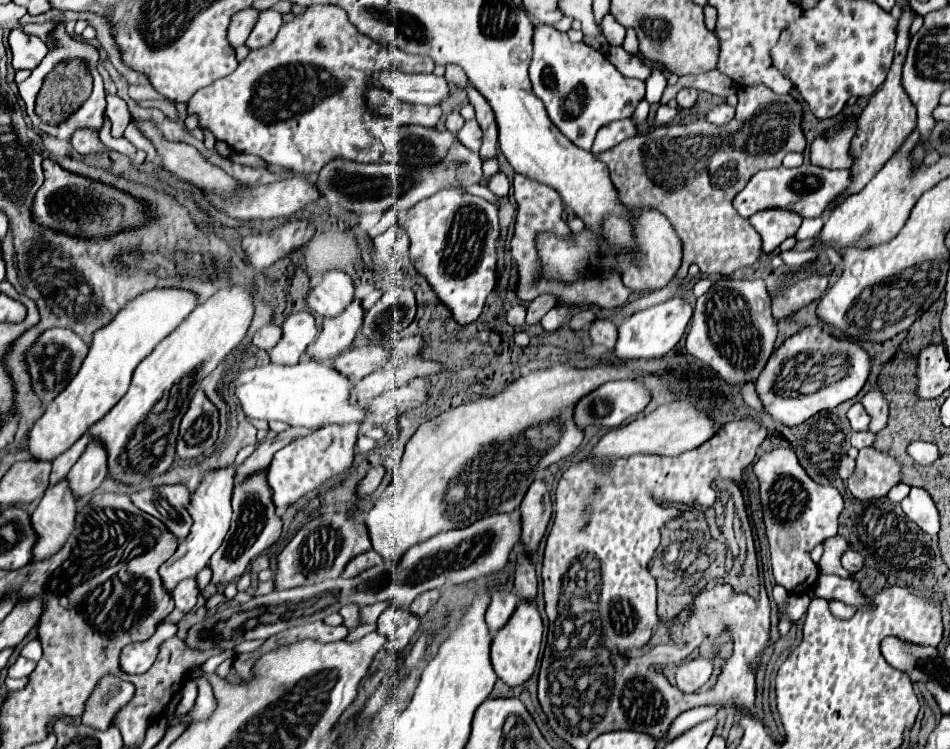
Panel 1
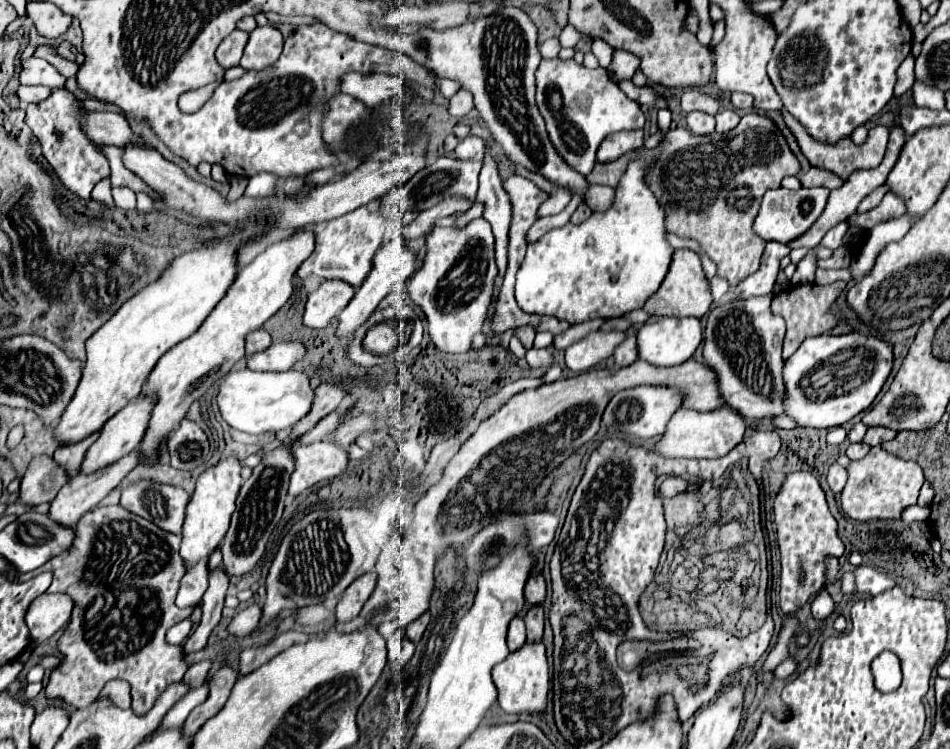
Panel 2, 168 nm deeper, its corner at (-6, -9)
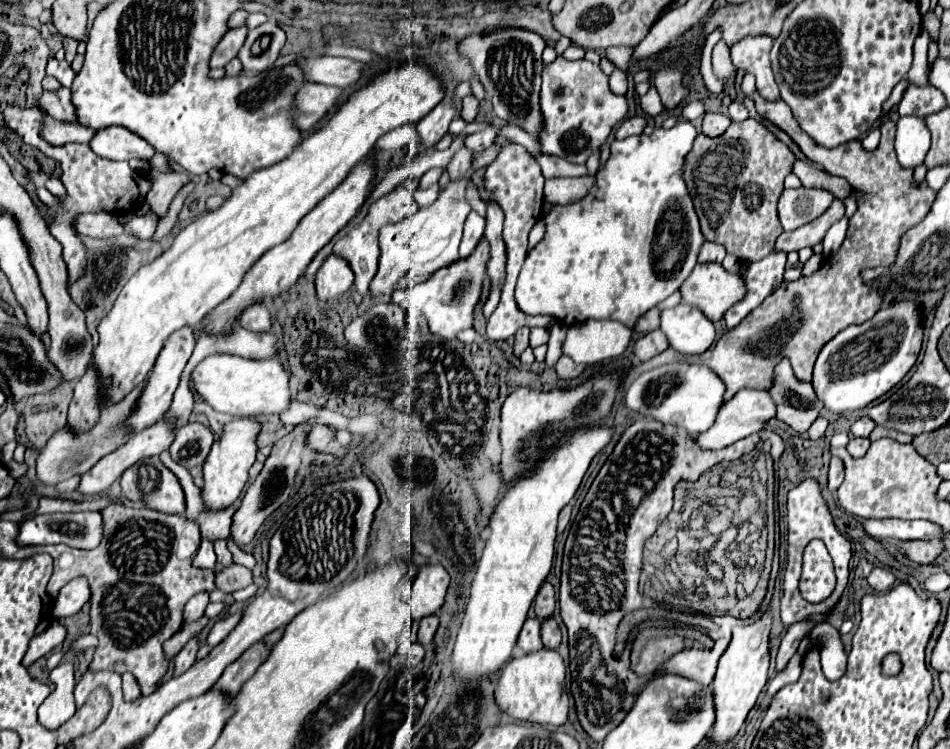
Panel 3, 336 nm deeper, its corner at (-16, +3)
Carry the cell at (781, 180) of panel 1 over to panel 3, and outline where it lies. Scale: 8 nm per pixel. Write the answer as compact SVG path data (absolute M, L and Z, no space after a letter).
M786 189L778 203L780 223L784 231L794 231L820 217L830 203L832 195L822 189Z

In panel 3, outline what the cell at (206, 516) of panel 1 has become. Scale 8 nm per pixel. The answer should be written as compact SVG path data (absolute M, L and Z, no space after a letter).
M234 419L222 427L222 437L212 445L212 451L204 463L202 497L212 509L222 509L226 505L232 505L240 497L248 481L248 469L256 461L258 433L260 433L260 423L254 419Z

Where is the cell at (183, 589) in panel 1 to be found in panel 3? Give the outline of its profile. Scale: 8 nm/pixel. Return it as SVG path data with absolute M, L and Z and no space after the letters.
M202 539L200 549L198 549L196 557L194 557L194 565L204 567L204 569L214 569L214 563L216 563L216 555L214 555L212 543L208 539Z

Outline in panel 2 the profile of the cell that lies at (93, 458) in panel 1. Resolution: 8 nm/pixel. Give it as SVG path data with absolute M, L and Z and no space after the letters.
M138 397L138 399L130 401L130 405L126 405L122 411L118 411L112 419L108 419L106 425L102 427L102 431L100 431L98 441L86 453L86 459L82 463L82 473L90 475L90 473L94 473L98 469L104 469L106 465L112 465L114 461L126 457L128 453L132 453L138 447L138 443L142 441L142 435L144 435L144 431L148 427L148 419L150 419L152 405L154 403L150 399Z

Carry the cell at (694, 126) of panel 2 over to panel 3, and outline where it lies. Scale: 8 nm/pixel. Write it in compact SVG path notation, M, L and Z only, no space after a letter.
M706 113L704 115L704 123L702 123L702 133L708 137L720 137L720 133L724 133L724 129L728 129L730 119L722 113Z

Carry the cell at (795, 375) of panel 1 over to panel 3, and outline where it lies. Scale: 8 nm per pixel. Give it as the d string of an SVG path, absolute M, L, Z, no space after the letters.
M900 301L882 307L862 325L840 331L824 345L814 365L814 389L824 407L832 413L848 413L870 405L898 385L912 369L922 349L922 307L914 301Z

